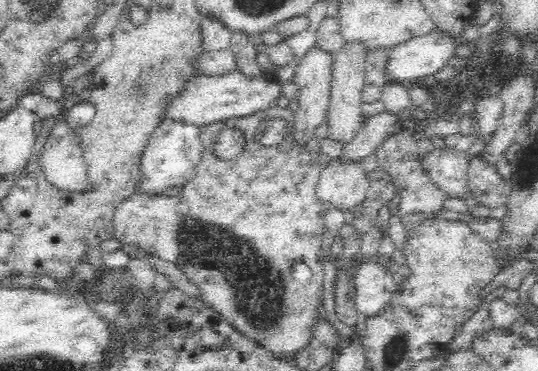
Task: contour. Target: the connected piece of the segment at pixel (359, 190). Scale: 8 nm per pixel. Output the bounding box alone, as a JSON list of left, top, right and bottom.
[315,159,370,214]

